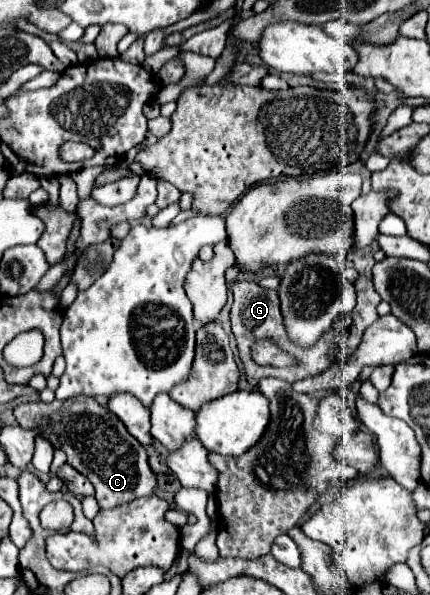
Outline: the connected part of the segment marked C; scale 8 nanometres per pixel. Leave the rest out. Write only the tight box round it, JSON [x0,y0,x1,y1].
[54,395,158,509]

